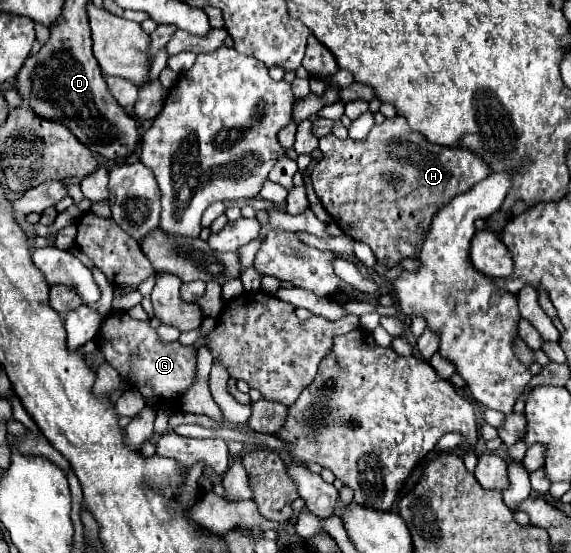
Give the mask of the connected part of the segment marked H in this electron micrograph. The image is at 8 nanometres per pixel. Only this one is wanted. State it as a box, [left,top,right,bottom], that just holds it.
[310,117,490,267]

